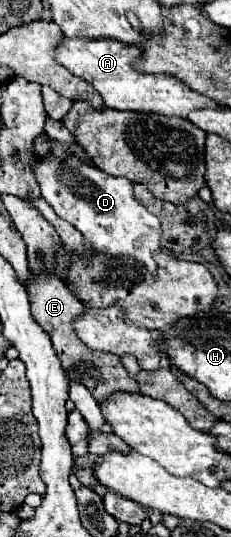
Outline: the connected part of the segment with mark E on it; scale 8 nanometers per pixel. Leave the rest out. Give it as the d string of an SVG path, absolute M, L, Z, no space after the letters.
M30 275L26 281L26 289L28 289L28 297L30 297L30 305L32 305L32 313L34 319L42 325L42 329L50 335L52 345L62 361L62 367L66 371L66 375L70 379L78 379L82 385L88 387L88 391L94 395L94 399L100 403L104 401L108 395L116 393L116 391L128 391L128 393L136 393L138 391L138 383L132 381L126 373L126 369L122 369L120 357L112 355L112 353L102 353L102 351L92 351L90 347L86 347L78 335L72 329L74 319L84 313L84 305L70 293L70 289L62 283L60 277L56 275L48 275L48 277L36 277Z

